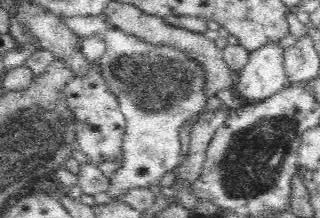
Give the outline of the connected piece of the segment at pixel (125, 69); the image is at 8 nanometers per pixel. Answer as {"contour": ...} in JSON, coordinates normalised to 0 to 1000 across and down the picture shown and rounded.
{"contour":[[[313,73],[231,83],[200,96],[225,142],[256,170],[294,147],[325,147],[334,234],[313,261],[331,372],[369,440],[375,500],[400,573],[388,610],[388,757],[341,798],[341,894],[381,904],[413,853],[463,853],[497,835],[513,794],[544,780],[566,739],[559,592],[603,555],[606,528],[638,491],[644,436],[631,436],[638,349],[613,294],[528,216],[475,216],[334,124]]]}

